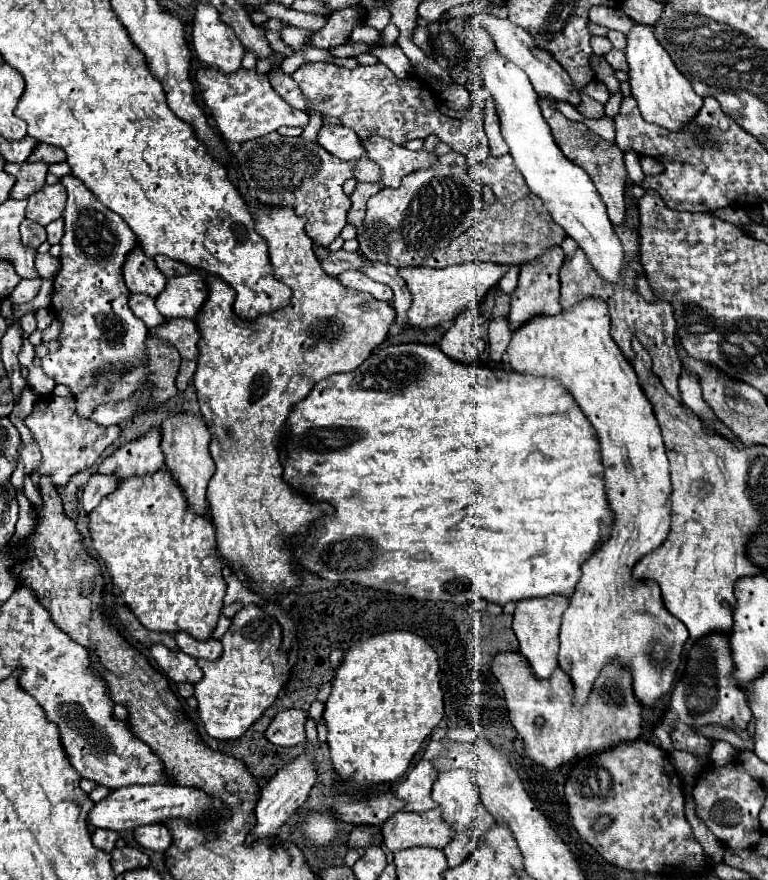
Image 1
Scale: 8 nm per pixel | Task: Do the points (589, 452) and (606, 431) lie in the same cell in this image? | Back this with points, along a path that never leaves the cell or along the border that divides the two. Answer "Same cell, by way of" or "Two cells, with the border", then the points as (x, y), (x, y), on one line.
Two cells, with the border (570, 391), (581, 411), (593, 424), (600, 441), (602, 462), (604, 463), (605, 487), (610, 503)

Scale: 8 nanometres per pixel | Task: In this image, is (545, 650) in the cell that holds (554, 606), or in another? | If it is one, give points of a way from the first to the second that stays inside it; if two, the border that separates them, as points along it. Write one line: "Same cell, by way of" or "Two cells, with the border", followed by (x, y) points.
Same cell, by way of (543, 627)

